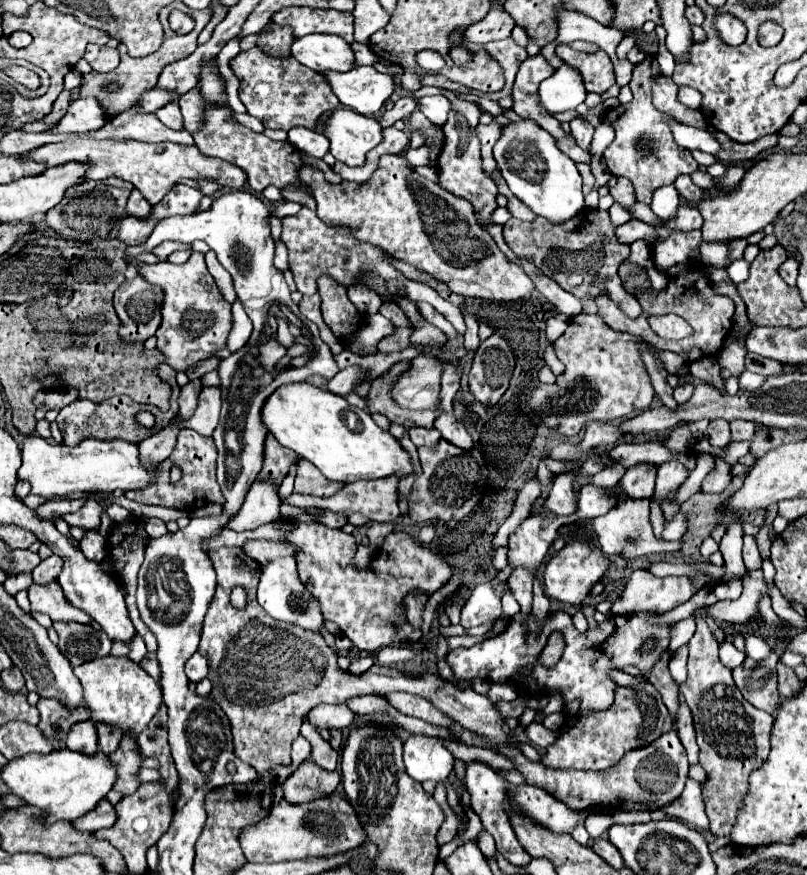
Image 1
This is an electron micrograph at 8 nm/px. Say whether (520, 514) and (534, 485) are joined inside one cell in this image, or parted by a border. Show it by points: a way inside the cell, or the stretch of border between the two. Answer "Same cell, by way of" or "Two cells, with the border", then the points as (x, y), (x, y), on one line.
Same cell, by way of (525, 500)

